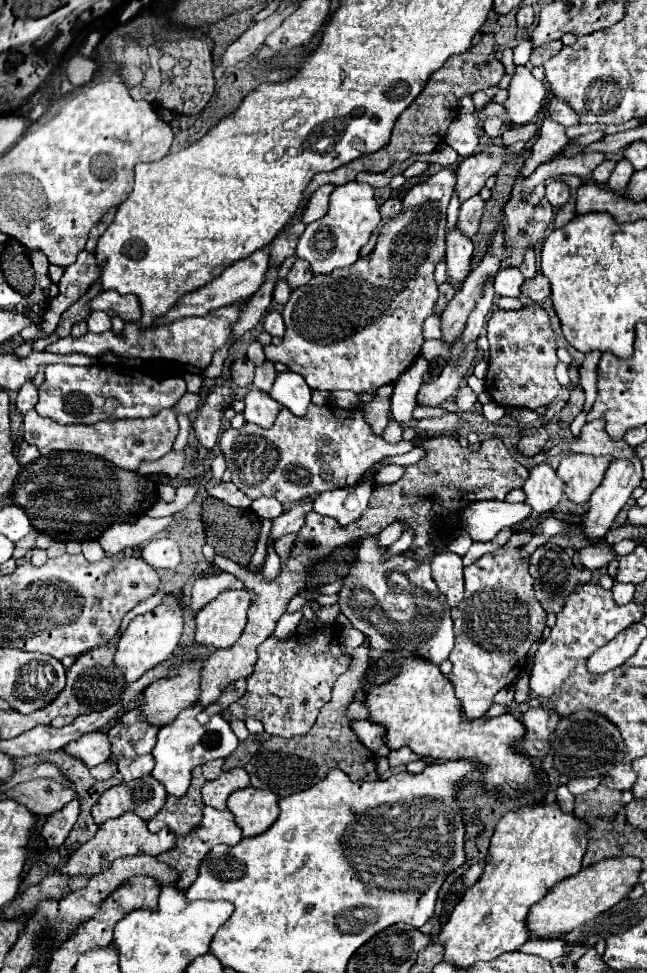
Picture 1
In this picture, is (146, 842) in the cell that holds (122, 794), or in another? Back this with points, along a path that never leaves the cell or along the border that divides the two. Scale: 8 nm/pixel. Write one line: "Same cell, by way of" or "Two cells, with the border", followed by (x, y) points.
Two cells, with the border (99, 825), (104, 824), (108, 820), (119, 818), (126, 812), (135, 812), (147, 821)

